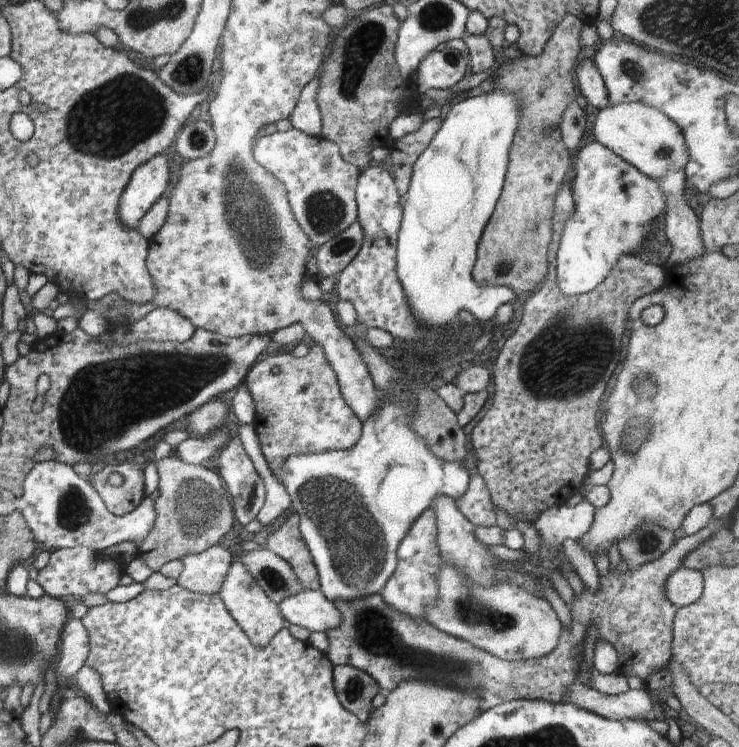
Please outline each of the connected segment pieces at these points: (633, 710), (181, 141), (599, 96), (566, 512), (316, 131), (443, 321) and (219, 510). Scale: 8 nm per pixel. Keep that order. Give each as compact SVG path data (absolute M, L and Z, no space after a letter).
M575 681L564 692L564 704L574 704L596 716L612 720L642 719L654 706L652 696L642 689L629 689L626 694L605 695L582 681Z
M200 119L186 123L175 139L178 154L188 160L204 158L216 146L214 129L211 124Z
M592 58L578 62L578 66L576 66L576 80L578 80L580 91L588 104L596 107L598 110L612 108L604 79L598 72Z
M586 499L580 501L575 507L554 505L544 510L533 525L540 538L550 546L558 548L565 540L580 540L594 522L596 509Z
M319 75L304 86L292 114L288 117L294 129L306 132L308 136L321 136L321 112L316 102L318 88Z
M490 92L480 94L480 96L474 96L473 98L466 98L458 104L454 104L450 108L446 118L442 121L438 132L432 138L430 146L418 156L418 160L414 163L411 180L409 182L408 192L406 192L406 202L402 205L402 222L400 230L397 234L396 244L396 276L402 284L402 290L406 294L406 300L412 308L412 314L418 318L418 322L424 326L424 328L449 328L452 327L458 317L461 310L469 311L476 317L476 322L481 324L492 324L498 308L502 304L512 304L517 300L516 293L511 288L506 288L506 285L498 285L494 289L493 286L478 286L474 280L472 280L472 270L477 259L477 248L480 242L486 224L492 214L494 214L494 208L496 208L496 202L500 194L502 194L502 186L504 186L504 178L508 170L508 162L510 162L510 148L512 148L512 142L514 142L514 136L516 136L516 128L518 128L518 122L520 122L520 98L512 92Z
M173 454L156 461L155 465L160 491L154 502L157 515L152 530L137 548L137 557L153 572L158 572L166 562L182 560L186 554L200 554L221 543L224 534L234 526L234 513L231 496L216 472L203 465L180 462Z

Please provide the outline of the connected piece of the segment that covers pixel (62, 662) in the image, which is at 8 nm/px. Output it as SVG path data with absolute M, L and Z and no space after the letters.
M69 617L61 632L55 674L62 679L73 676L85 665L90 652L86 628L81 619Z

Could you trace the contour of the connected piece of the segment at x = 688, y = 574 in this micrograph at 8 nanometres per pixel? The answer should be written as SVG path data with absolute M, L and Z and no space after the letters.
M684 566L679 567L666 580L666 598L680 608L696 602L703 591L703 574Z

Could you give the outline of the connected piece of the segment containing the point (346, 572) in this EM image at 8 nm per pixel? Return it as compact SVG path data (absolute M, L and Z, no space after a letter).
M402 356L400 362L403 367L398 370L402 372L404 380L402 380L398 386L394 384L394 394L392 394L392 396L378 395L380 406L378 406L376 414L374 414L370 420L361 420L360 424L362 424L362 432L360 434L360 440L358 440L352 448L343 451L337 450L312 454L292 454L292 456L286 458L286 462L276 470L276 474L273 474L283 484L286 492L288 492L288 496L290 496L292 508L298 513L300 534L304 539L306 546L309 548L314 561L314 566L317 568L320 591L322 591L324 598L330 602L356 600L356 598L364 598L364 596L380 594L390 576L394 574L395 568L397 567L397 548L400 546L400 542L402 542L404 536L408 534L408 530L410 530L412 523L416 522L416 519L422 512L431 506L436 496L442 494L442 496L449 496L458 501L464 496L464 492L466 492L466 488L468 488L470 475L466 468L462 466L463 462L446 462L446 460L436 458L436 456L430 452L426 440L420 438L420 436L414 432L414 428L412 428L412 418L414 418L414 410L416 410L412 388L414 388L414 386L430 386L430 382L432 382L436 375L436 373L434 373L434 366L426 361L424 356L411 356L409 358Z

